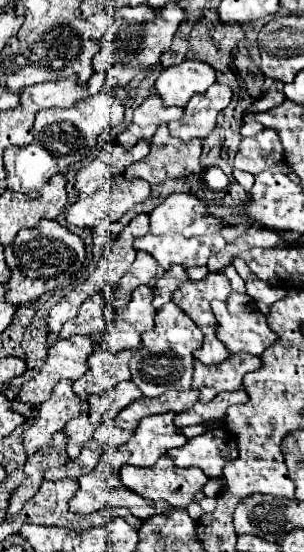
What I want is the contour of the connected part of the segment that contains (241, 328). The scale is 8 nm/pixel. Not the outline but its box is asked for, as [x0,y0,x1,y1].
[211,293,277,355]

